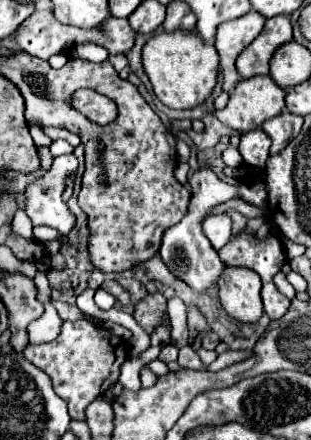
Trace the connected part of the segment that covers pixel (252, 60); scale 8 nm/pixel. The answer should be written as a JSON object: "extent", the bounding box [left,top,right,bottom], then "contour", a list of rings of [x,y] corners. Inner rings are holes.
{"extent":[235,16,292,78],"contour":[[[274,16],[268,18],[262,32],[256,36],[256,40],[247,46],[238,56],[235,66],[242,69],[251,68],[248,78],[256,75],[268,74],[268,62],[274,54],[274,50],[280,44],[286,44],[292,40],[292,24],[288,16]]]}

